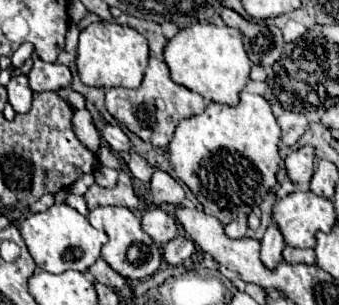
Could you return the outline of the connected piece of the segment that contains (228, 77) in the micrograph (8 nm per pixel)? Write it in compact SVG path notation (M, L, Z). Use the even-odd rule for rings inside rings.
M197 23L181 29L165 47L165 63L171 71L171 79L195 93L205 101L237 105L239 93L249 81L251 61L243 49L243 33L235 27L217 27L211 23Z

